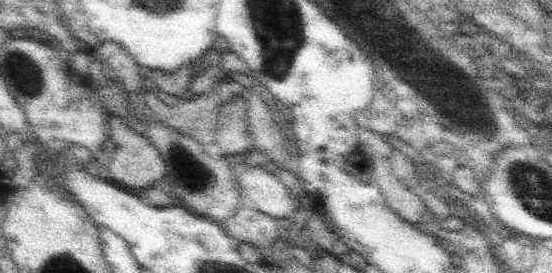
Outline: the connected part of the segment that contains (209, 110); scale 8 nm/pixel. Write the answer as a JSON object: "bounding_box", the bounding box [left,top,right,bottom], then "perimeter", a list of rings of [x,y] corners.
{"bounding_box":[144,81,234,145],"perimeter":[[[226,81],[226,83],[220,83],[220,85],[218,85],[218,91],[204,93],[204,95],[192,99],[190,103],[182,101],[182,103],[178,103],[176,107],[164,105],[164,103],[156,97],[156,91],[146,91],[146,93],[144,93],[144,101],[146,101],[146,105],[148,105],[148,109],[150,109],[150,113],[152,113],[154,119],[162,121],[164,125],[170,125],[172,129],[182,131],[184,135],[192,137],[194,141],[198,141],[198,143],[202,143],[202,145],[206,145],[206,143],[216,143],[216,117],[218,117],[218,111],[220,111],[220,107],[224,107],[232,97],[234,97],[234,95],[232,95],[232,89],[230,89],[230,83],[228,83],[228,81]]]}

